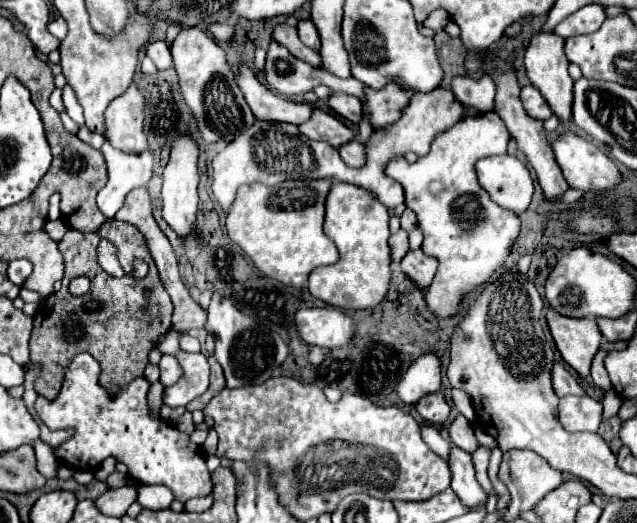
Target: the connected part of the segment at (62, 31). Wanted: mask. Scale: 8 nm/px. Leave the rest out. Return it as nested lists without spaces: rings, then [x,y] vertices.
[[[61,16],[55,18],[55,20],[49,24],[49,32],[51,32],[53,36],[57,36],[59,40],[63,40],[65,34],[67,34],[67,22],[65,22]]]

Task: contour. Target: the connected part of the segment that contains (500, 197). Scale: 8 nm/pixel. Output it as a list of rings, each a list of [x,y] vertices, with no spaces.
[[[509,154],[483,158],[477,162],[477,176],[489,198],[501,208],[513,210],[515,214],[529,208],[533,180],[519,158]]]

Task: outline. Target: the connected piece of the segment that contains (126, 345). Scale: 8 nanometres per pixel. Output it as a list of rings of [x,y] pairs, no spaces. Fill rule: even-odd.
[[[107,220],[101,226],[99,234],[85,234],[71,228],[59,242],[59,250],[65,258],[65,286],[41,302],[41,306],[47,310],[37,312],[33,320],[31,342],[29,342],[31,362],[43,364],[43,372],[35,382],[35,390],[47,400],[57,398],[61,382],[65,378],[65,370],[69,368],[71,360],[79,352],[89,352],[103,366],[103,388],[115,396],[133,378],[143,376],[149,350],[155,348],[159,338],[171,330],[173,302],[167,290],[163,288],[157,266],[147,248],[145,236],[133,224]],[[101,236],[117,244],[119,262],[127,272],[123,278],[109,276],[97,264],[97,244]],[[135,260],[145,260],[149,264],[149,274],[145,278],[137,280],[129,274],[129,270],[133,270]],[[77,276],[87,276],[91,280],[91,288],[85,296],[69,294],[69,282]],[[145,288],[153,290],[153,296],[149,300],[143,296]],[[47,322],[49,322],[49,330],[47,330]]]

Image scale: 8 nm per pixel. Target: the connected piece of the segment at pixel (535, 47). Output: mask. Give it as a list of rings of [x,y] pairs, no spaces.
[[[535,30],[531,36],[531,42],[525,52],[525,68],[531,84],[539,88],[539,92],[545,96],[549,102],[553,114],[557,114],[563,122],[571,118],[571,102],[573,102],[573,80],[567,72],[569,60],[565,56],[565,38],[555,34],[555,30]]]

